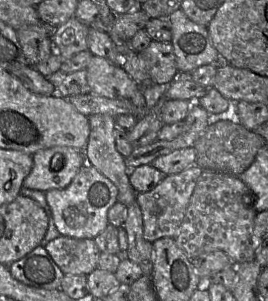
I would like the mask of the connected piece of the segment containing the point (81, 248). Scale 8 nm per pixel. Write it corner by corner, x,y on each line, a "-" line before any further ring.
60,235
48,242
44,248
64,275
88,275
98,266
100,250
94,239

